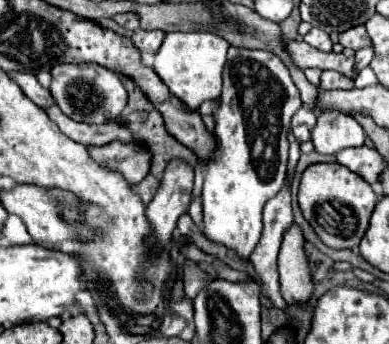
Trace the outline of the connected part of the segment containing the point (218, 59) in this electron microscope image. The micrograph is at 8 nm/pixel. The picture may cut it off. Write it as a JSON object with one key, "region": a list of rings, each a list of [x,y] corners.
{"region":[[[169,32],[155,54],[155,72],[189,110],[197,110],[205,100],[215,100],[221,94],[221,72],[227,62],[229,42],[215,32]]]}

